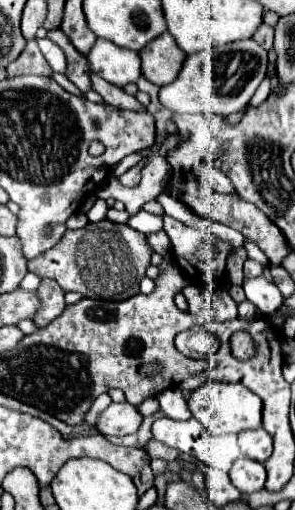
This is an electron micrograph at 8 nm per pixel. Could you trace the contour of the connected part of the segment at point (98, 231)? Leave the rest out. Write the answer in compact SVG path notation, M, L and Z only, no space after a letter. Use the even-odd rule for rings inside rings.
M104 219L76 231L68 229L54 249L28 261L28 271L40 279L54 279L64 291L78 291L90 299L124 301L138 295L138 283L146 275L150 255L152 249L142 233Z

